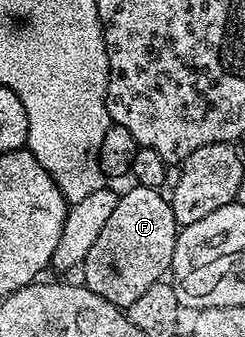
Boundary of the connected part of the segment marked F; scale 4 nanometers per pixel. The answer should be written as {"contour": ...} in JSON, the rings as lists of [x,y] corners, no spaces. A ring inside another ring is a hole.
{"contour":[[[134,185],[133,190],[122,193],[115,204],[115,212],[103,224],[103,232],[95,236],[95,244],[85,256],[84,285],[113,306],[127,308],[151,284],[162,281],[164,272],[172,267],[173,253],[179,227],[168,197],[161,190]]]}

